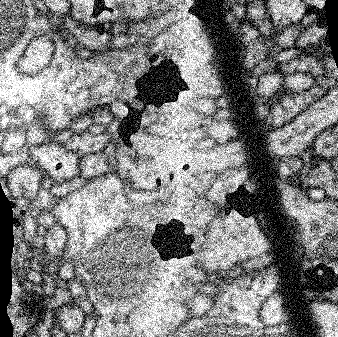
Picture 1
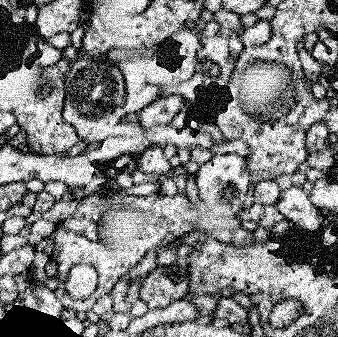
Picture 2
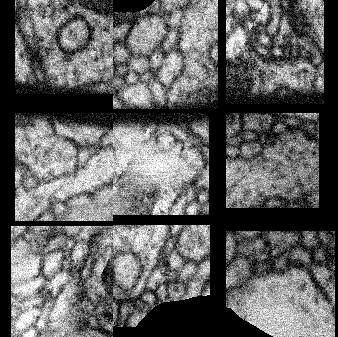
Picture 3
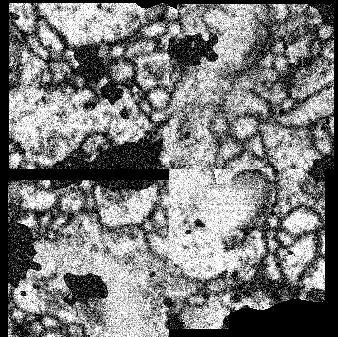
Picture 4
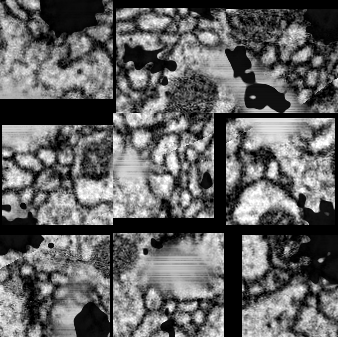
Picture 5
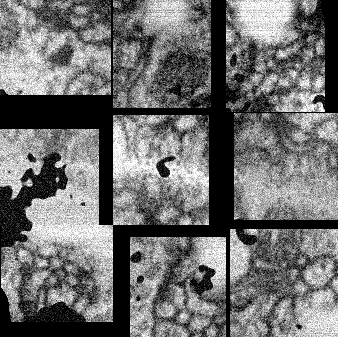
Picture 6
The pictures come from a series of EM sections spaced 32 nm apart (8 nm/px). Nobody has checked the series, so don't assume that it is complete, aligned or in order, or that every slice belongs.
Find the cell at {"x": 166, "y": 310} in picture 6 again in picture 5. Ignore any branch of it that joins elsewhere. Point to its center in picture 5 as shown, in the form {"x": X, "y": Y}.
{"x": 154, "y": 299}

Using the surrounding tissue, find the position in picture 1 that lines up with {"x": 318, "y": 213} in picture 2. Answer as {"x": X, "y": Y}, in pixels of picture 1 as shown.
{"x": 30, "y": 162}

